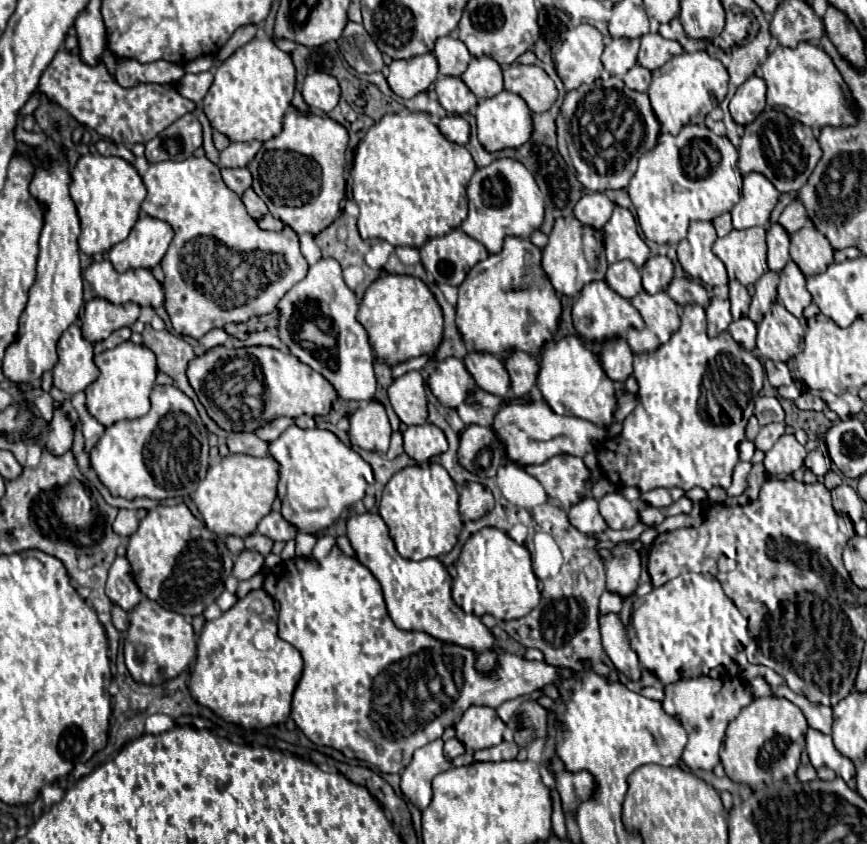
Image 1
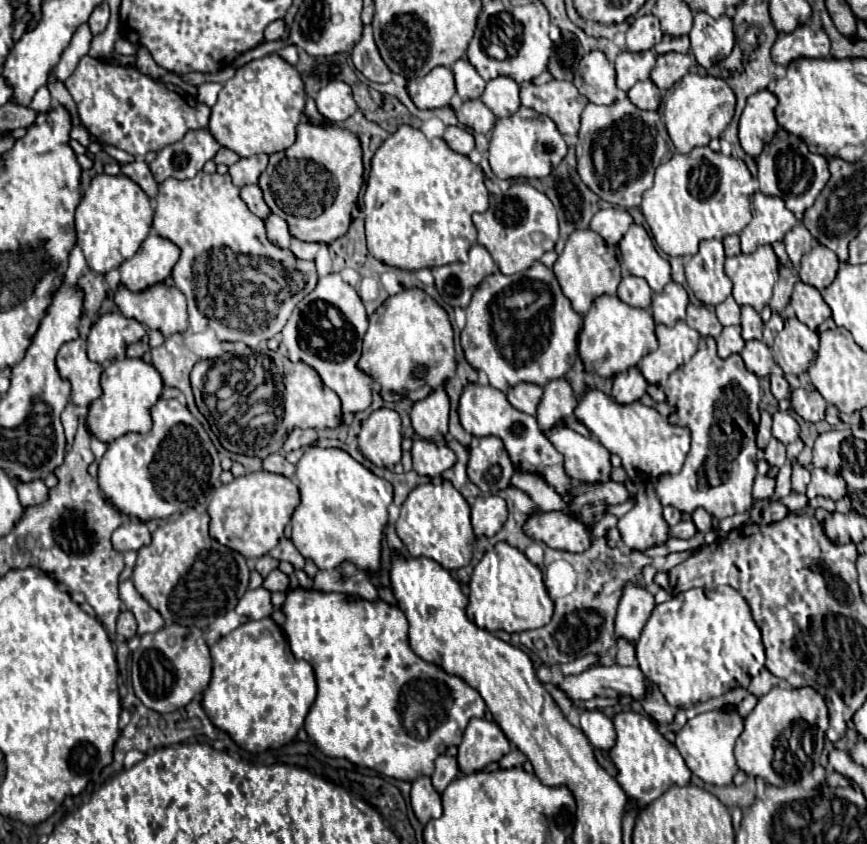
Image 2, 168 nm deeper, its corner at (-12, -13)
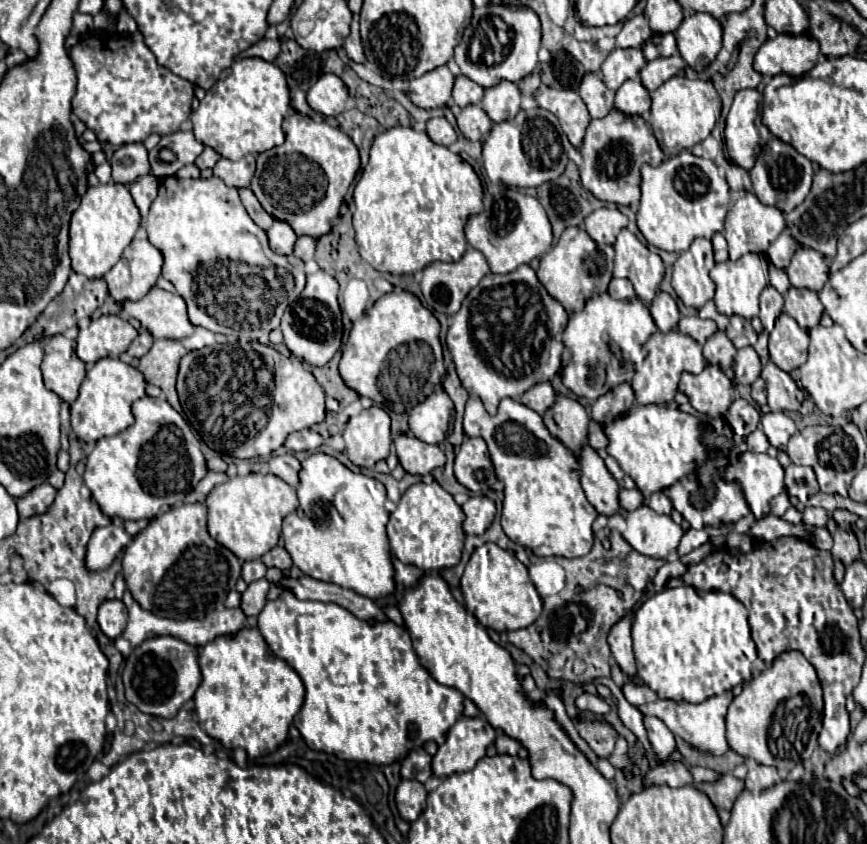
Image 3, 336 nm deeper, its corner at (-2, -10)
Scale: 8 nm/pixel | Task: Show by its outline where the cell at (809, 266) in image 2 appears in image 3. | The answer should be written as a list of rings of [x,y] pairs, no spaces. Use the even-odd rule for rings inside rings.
[[[803,246],[797,248],[797,254],[793,256],[793,262],[785,272],[789,276],[791,286],[809,288],[815,292],[819,292],[829,278],[829,268],[823,260],[823,254]]]

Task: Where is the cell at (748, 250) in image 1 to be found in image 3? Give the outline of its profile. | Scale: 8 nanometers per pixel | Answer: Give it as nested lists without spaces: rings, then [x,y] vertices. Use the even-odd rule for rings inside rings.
[[[745,254],[743,258],[739,258],[737,262],[721,262],[715,264],[715,268],[709,272],[711,280],[715,282],[715,306],[721,314],[725,316],[743,316],[747,320],[751,320],[753,316],[759,314],[759,296],[763,292],[763,288],[769,284],[769,262],[763,254]]]

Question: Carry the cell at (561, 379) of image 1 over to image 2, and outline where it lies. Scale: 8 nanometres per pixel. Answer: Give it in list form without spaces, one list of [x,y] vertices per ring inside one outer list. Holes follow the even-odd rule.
[[[585,389],[577,399],[575,417],[615,455],[621,457],[623,469],[629,477],[659,477],[663,473],[679,473],[689,451],[689,431],[683,427],[667,425],[667,421],[641,401],[621,405],[611,395],[599,389]]]

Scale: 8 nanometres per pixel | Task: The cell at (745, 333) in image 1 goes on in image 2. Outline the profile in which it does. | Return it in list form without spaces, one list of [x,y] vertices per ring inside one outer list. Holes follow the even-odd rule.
[[[747,341],[745,349],[741,351],[741,357],[749,371],[753,371],[757,377],[765,377],[771,373],[771,367],[775,365],[771,349],[763,341]]]

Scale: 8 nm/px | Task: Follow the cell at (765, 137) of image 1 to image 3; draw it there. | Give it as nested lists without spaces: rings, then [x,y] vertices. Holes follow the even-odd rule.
[[[771,136],[769,142],[765,144],[765,148],[759,152],[757,162],[749,174],[751,174],[755,196],[759,198],[759,202],[767,204],[767,206],[777,206],[781,212],[789,214],[795,206],[799,206],[805,200],[805,196],[811,190],[813,164],[805,156],[797,154],[797,150],[793,150],[793,146]]]

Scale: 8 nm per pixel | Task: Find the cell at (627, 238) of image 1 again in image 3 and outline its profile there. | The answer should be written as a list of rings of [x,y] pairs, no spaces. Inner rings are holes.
[[[627,228],[621,230],[613,248],[615,248],[613,276],[625,276],[633,284],[639,300],[649,306],[663,280],[665,272],[663,260]]]

